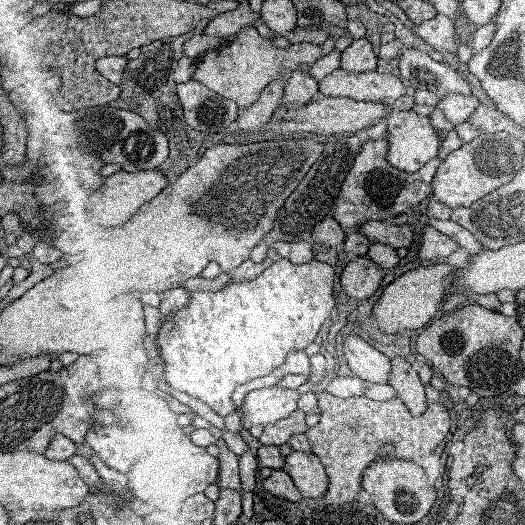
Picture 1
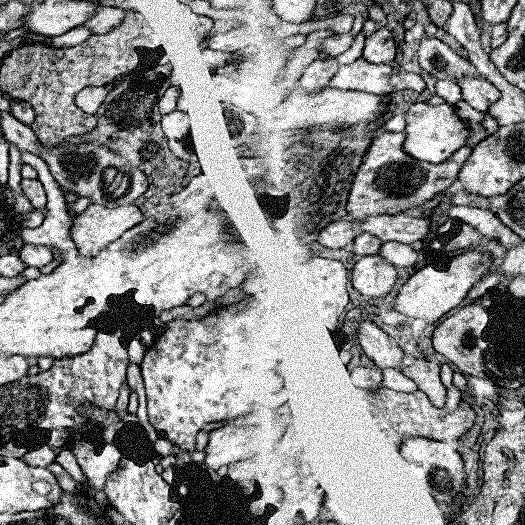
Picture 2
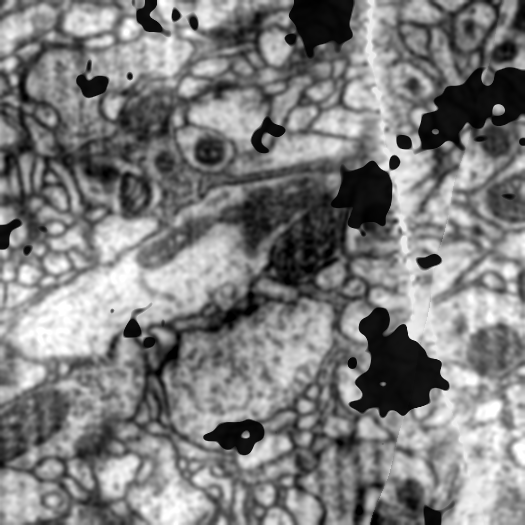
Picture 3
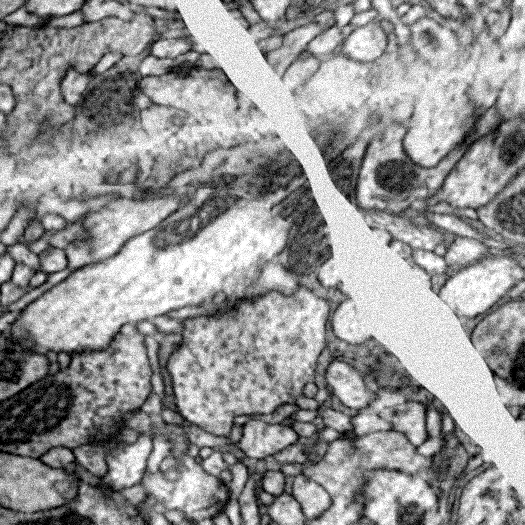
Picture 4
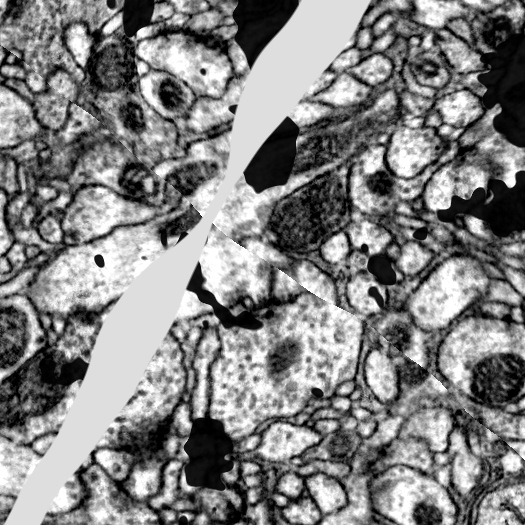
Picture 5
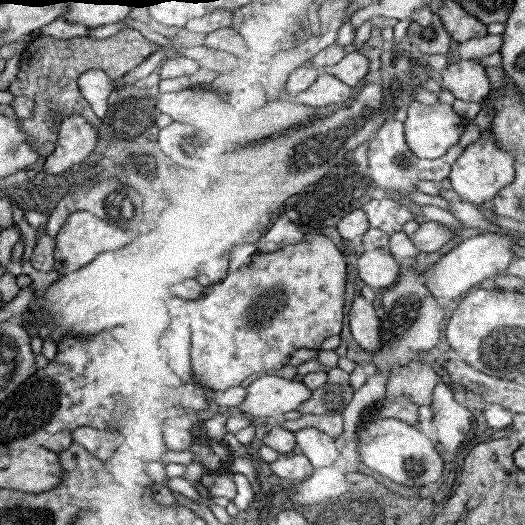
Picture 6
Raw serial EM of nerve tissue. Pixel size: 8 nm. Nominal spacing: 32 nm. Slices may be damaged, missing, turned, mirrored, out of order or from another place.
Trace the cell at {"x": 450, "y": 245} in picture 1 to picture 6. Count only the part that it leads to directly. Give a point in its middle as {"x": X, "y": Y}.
{"x": 431, "y": 238}

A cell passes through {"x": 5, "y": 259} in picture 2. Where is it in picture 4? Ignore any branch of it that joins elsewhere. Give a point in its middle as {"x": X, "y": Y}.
{"x": 23, "y": 275}

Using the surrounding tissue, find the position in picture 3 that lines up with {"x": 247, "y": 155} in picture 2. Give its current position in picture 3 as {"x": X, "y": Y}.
{"x": 230, "y": 181}

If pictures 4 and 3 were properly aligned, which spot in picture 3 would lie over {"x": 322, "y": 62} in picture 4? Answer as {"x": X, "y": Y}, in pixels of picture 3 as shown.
{"x": 322, "y": 107}

